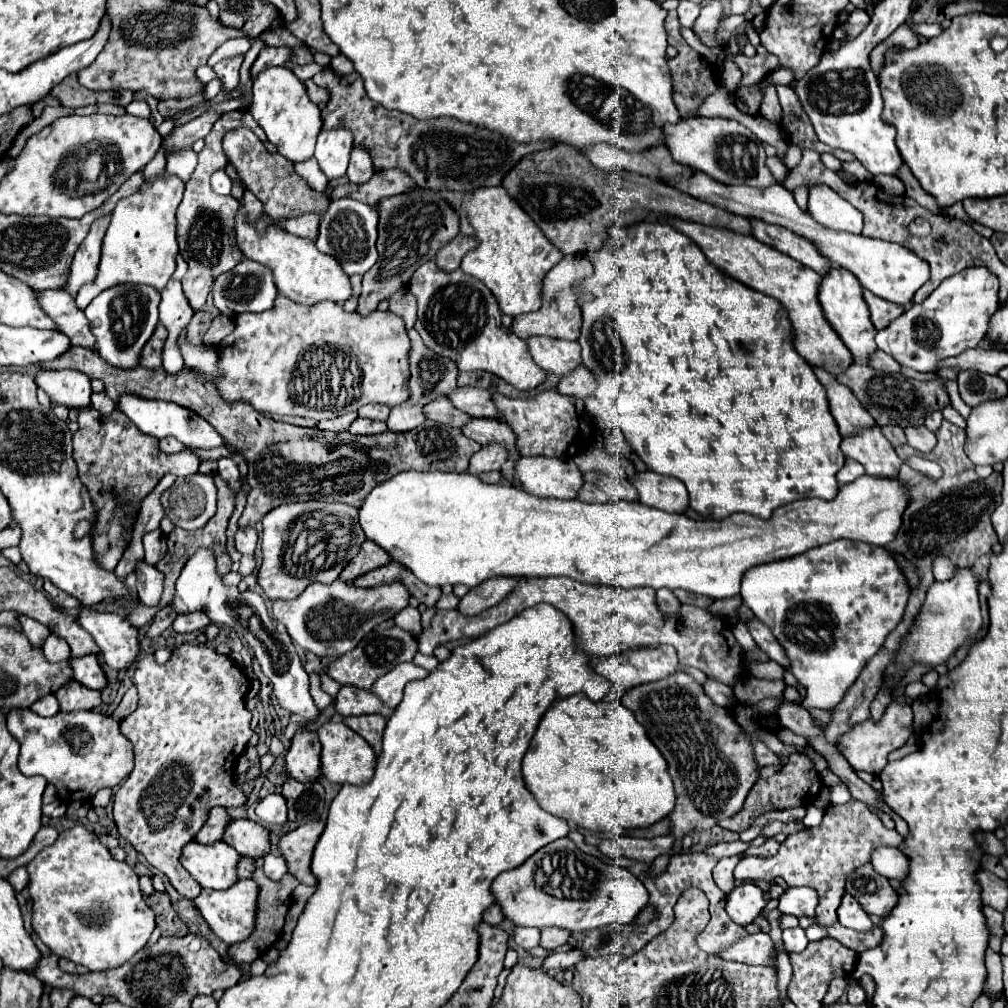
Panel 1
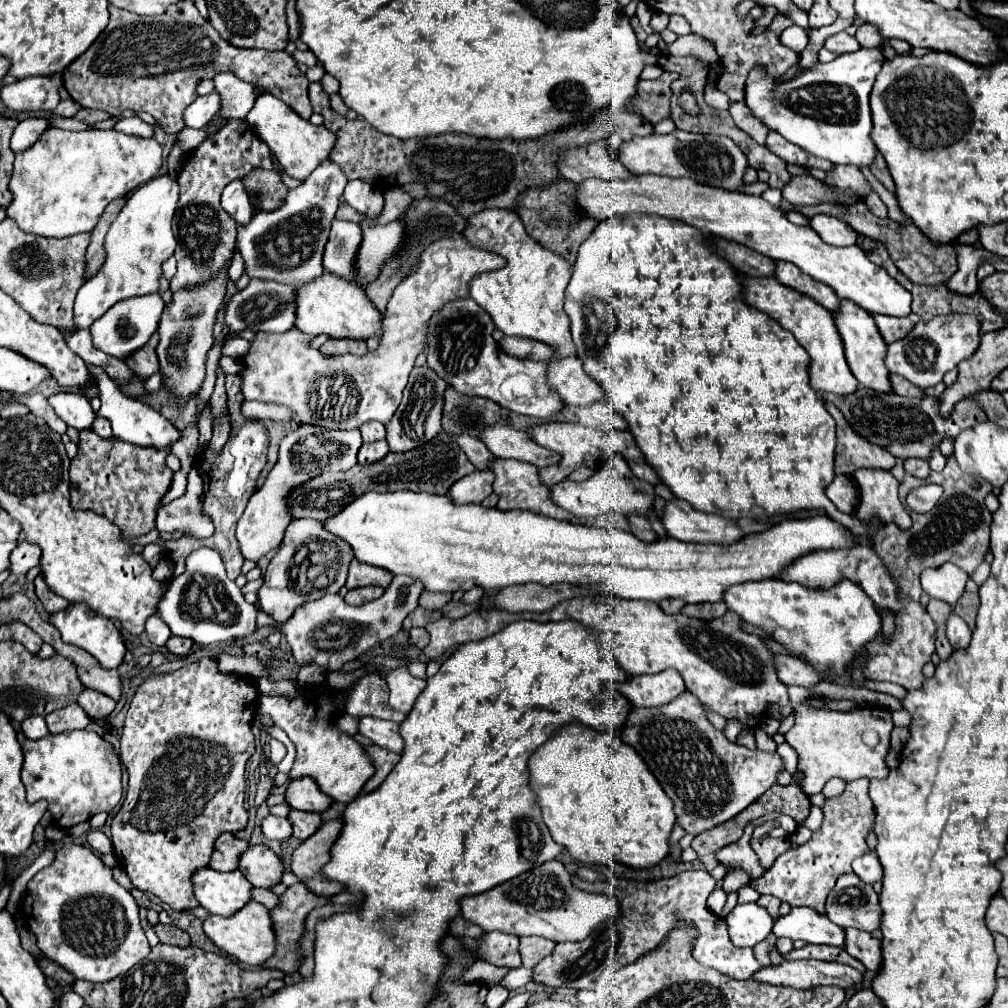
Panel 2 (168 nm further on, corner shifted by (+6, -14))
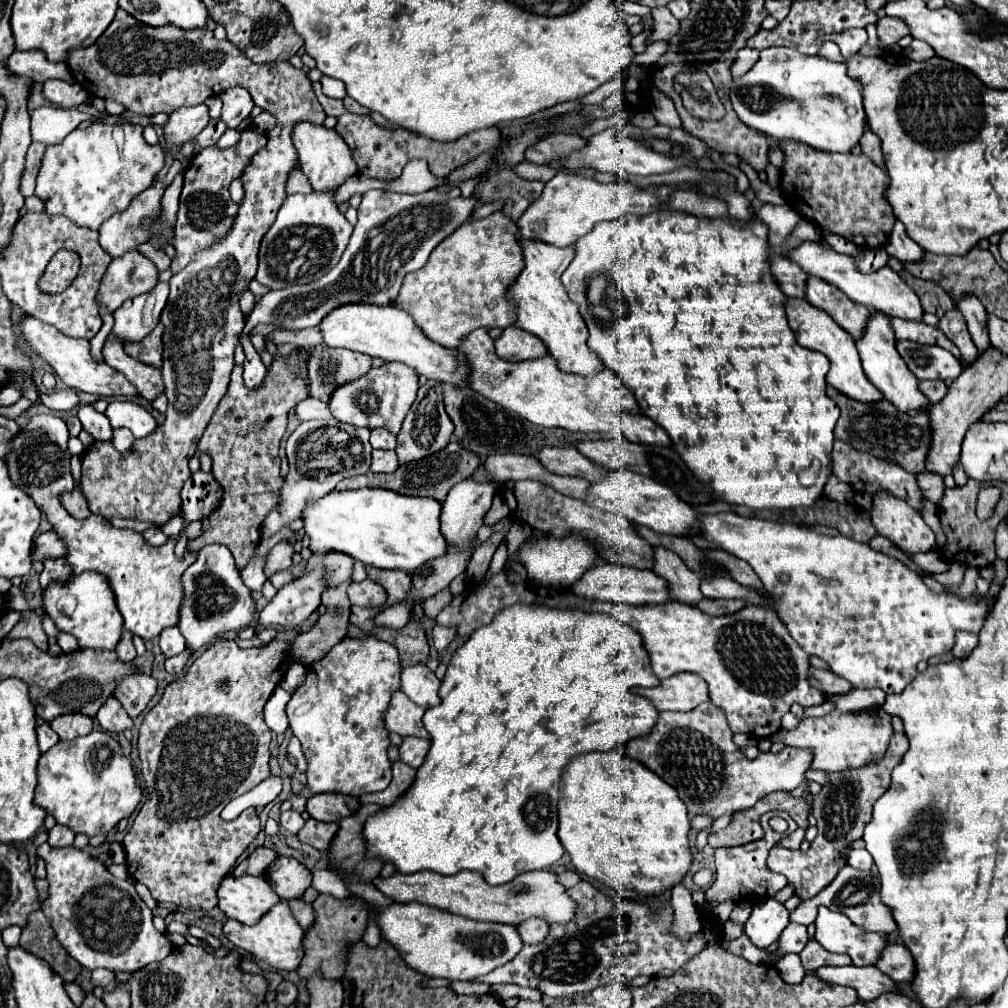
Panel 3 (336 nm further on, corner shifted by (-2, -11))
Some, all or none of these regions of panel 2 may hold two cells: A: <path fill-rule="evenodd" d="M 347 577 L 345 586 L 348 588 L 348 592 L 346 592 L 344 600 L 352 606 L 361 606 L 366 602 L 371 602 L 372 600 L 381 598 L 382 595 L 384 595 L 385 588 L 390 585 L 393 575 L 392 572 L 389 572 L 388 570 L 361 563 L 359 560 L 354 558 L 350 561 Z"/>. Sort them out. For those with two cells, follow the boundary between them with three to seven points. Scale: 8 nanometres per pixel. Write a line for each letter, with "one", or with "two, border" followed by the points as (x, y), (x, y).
A: two, border (384, 589), (380, 585), (366, 585), (348, 590)

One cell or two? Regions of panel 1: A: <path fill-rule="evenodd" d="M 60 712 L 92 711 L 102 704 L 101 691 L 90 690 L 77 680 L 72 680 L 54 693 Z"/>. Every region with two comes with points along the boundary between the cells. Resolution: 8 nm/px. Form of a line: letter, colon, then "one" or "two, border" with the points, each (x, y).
A: one

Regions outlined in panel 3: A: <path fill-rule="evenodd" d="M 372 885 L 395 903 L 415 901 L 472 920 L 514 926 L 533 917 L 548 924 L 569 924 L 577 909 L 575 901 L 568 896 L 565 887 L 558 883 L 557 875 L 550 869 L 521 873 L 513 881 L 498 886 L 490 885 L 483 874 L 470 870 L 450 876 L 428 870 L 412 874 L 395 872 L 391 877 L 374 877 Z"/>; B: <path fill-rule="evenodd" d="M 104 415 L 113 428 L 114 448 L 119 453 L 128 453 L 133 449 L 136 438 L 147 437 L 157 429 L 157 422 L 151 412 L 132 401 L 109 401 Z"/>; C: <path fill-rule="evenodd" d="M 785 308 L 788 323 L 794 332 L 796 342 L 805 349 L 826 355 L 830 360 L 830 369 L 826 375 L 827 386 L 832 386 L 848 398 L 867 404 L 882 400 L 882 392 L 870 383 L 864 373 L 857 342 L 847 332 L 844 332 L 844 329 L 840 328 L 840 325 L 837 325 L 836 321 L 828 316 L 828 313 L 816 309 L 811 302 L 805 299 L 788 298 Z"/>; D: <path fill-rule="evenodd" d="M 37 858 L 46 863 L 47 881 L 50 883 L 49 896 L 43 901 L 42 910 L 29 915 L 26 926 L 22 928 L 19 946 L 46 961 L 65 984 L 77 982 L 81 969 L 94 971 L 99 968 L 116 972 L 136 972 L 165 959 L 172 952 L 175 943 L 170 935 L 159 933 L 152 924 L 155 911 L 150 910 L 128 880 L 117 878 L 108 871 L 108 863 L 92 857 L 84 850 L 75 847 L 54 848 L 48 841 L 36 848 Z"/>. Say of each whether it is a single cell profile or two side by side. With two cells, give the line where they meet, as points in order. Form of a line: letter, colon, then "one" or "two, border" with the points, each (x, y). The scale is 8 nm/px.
A: one
B: two, border (113, 430), (124, 427), (137, 437)
C: one
D: two, border (40, 910), (50, 921), (57, 940), (81, 968)

